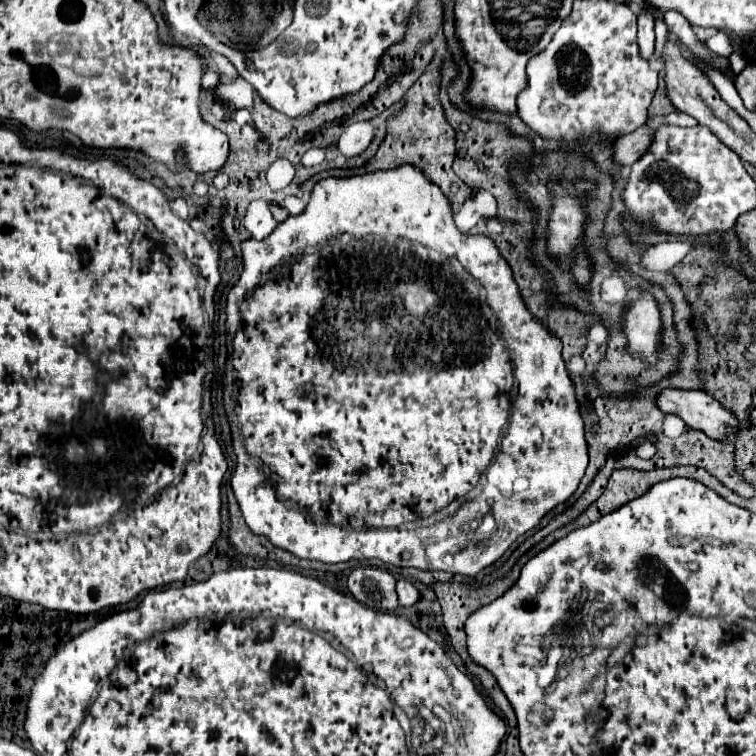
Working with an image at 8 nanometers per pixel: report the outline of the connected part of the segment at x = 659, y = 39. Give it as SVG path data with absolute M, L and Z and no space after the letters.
M656 20L655 26L655 54L658 57L658 60L661 61L662 50L666 41L666 32L667 32L667 25L663 20Z

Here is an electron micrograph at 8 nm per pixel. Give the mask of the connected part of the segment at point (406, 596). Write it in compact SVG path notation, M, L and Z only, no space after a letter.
M399 580L397 582L397 596L399 596L399 604L405 606L405 608L409 608L409 606L419 602L417 588L411 582L407 582L407 580Z

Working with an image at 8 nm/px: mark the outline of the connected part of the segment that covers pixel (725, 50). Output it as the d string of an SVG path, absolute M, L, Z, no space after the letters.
M718 31L714 36L709 38L705 44L710 50L726 58L734 52L730 39L722 31Z

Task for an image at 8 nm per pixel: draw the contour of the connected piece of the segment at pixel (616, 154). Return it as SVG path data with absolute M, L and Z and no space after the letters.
M641 126L635 132L621 136L613 142L611 160L619 166L629 166L629 164L639 160L639 156L647 150L651 140L653 140L653 130L649 130L647 126Z

